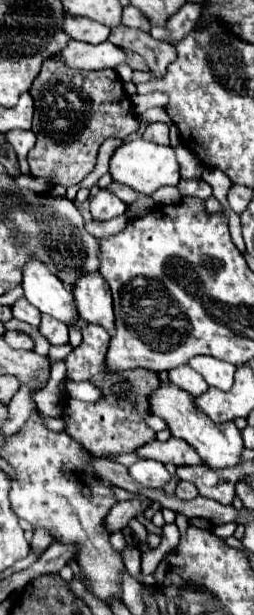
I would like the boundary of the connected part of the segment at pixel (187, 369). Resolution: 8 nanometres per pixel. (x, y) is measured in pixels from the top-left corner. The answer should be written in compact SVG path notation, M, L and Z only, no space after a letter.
M190 365L184 367L176 367L170 371L170 381L174 385L178 385L180 389L188 391L192 397L198 397L200 393L204 393L208 389L208 383L200 377L200 373L196 373Z

